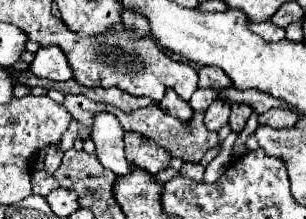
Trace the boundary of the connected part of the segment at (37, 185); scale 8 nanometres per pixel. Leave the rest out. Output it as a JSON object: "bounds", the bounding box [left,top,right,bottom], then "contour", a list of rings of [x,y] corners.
{"bounds":[32,170,60,196],"contour":[[[36,170],[34,174],[32,174],[32,190],[34,190],[34,194],[38,194],[38,196],[48,196],[52,190],[56,190],[60,184],[58,184],[58,180],[52,176],[52,174],[48,174],[46,170]]]}

